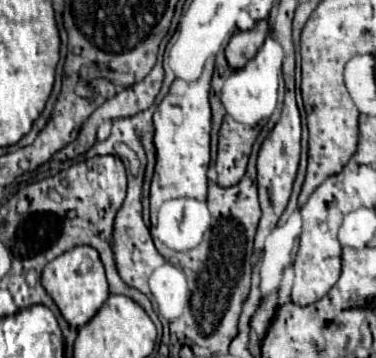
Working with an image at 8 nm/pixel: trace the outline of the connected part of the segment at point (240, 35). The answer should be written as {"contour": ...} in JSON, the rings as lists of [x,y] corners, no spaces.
{"contour":[[[258,20],[252,30],[236,32],[226,46],[226,60],[232,68],[242,68],[250,58],[256,56],[260,46],[264,44],[266,36],[270,34],[268,20]]]}

